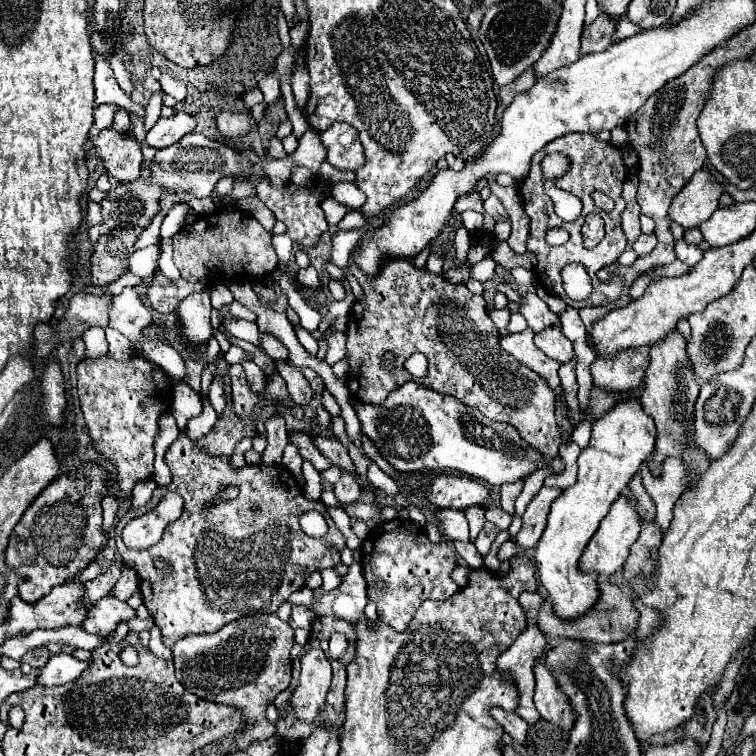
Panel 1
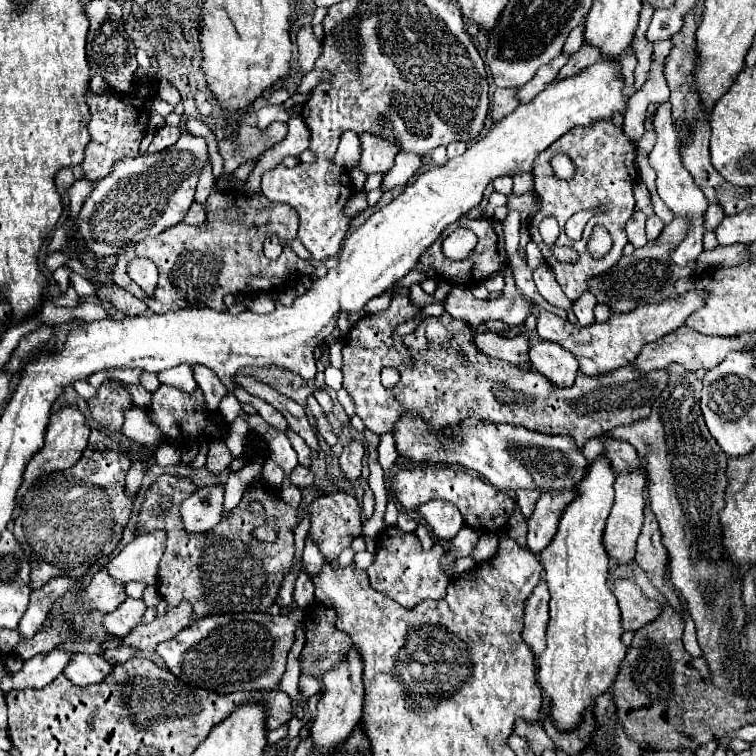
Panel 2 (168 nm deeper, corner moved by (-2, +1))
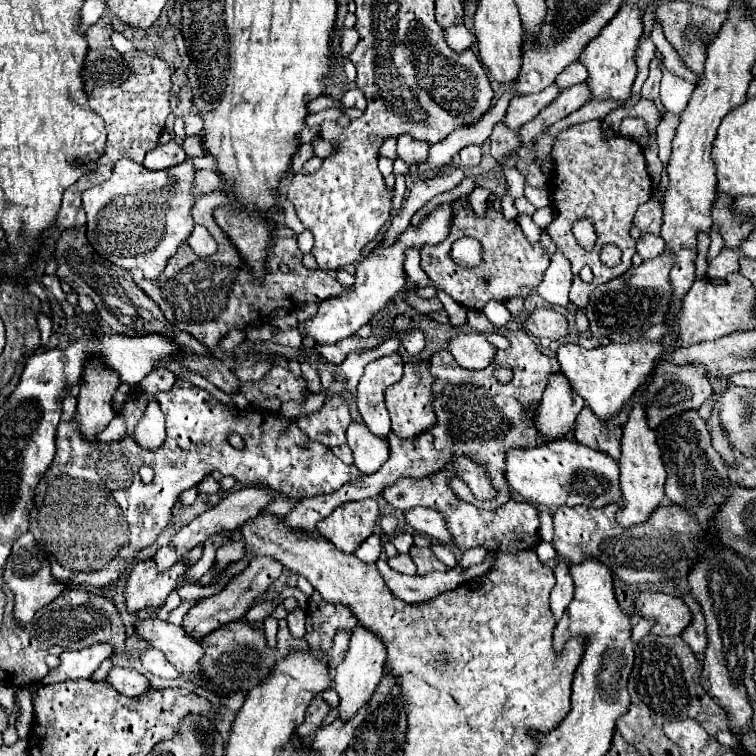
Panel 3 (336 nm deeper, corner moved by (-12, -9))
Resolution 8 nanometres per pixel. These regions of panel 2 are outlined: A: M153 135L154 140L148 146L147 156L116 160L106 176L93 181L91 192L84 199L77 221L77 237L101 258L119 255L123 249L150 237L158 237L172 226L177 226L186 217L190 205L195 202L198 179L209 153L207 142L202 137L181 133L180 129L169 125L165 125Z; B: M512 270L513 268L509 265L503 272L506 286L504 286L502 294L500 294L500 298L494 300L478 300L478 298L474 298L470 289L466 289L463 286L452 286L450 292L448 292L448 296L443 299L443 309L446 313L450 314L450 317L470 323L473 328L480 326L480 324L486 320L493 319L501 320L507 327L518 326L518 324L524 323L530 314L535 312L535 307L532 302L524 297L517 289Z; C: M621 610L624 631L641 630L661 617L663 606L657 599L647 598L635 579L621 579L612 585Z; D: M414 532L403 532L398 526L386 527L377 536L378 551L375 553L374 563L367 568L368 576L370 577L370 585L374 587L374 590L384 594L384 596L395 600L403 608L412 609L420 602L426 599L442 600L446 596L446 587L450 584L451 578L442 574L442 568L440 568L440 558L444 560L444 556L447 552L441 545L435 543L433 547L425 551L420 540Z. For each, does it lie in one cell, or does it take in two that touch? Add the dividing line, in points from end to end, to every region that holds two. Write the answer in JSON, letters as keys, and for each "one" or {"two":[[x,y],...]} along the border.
{"A":{"two":[[181,133],[172,145],[148,155]]},"B":"one","C":"one","D":"one"}

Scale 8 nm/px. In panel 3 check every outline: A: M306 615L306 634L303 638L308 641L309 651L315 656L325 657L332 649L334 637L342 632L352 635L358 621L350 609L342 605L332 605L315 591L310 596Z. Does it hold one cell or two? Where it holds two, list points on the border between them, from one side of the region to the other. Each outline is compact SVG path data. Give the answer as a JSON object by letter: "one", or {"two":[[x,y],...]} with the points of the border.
{"A":"one"}

